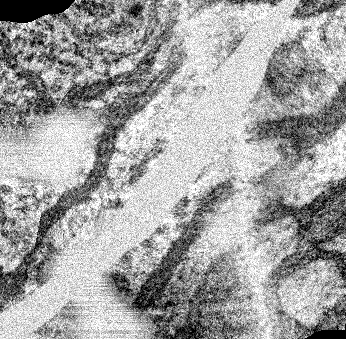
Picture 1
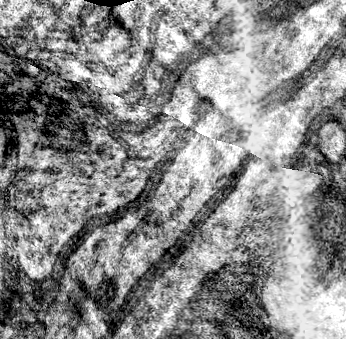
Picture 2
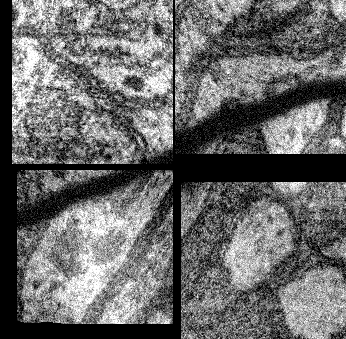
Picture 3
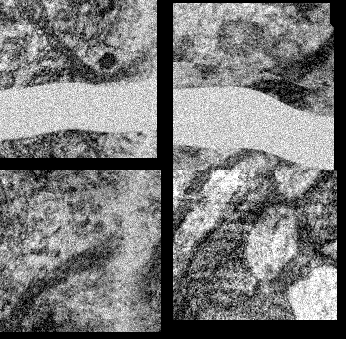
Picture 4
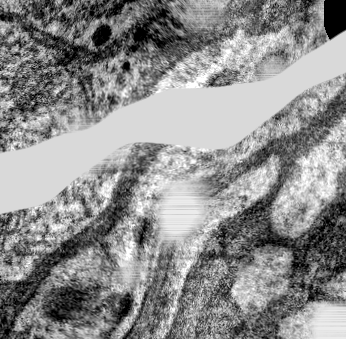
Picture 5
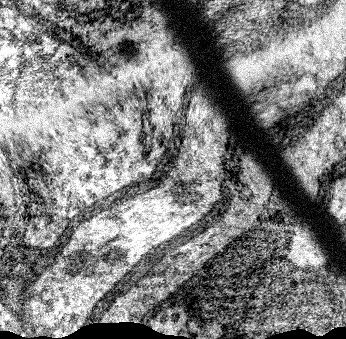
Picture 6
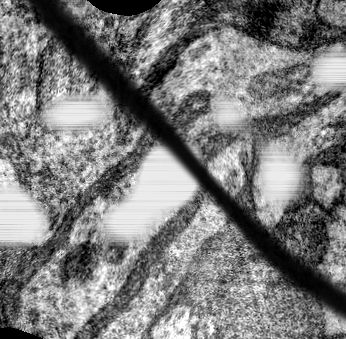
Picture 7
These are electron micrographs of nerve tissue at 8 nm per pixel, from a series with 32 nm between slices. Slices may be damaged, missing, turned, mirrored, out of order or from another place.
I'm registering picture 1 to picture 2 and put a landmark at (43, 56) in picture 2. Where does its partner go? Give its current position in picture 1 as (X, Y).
(43, 65)

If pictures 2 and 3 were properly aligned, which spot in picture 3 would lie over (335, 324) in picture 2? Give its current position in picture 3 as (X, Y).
(310, 309)

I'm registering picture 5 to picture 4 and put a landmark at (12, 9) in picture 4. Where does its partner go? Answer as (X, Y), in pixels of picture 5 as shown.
(22, 10)

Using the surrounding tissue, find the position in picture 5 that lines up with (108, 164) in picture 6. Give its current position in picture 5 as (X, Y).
(76, 197)

